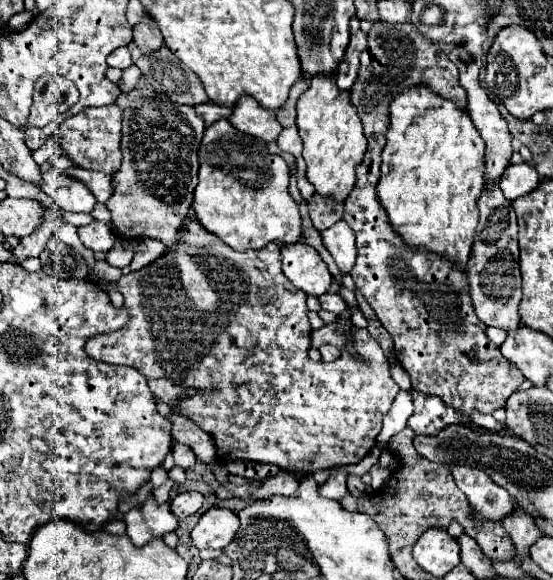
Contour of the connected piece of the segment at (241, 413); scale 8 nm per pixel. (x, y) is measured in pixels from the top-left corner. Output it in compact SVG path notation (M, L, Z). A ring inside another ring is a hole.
M193 214L185 216L183 224L179 226L179 242L175 246L175 250L167 250L163 256L159 256L155 262L147 264L145 268L137 270L137 272L129 272L127 276L121 276L117 280L119 292L125 298L125 308L129 310L129 322L115 330L115 332L107 332L107 334L97 334L93 338L87 340L85 344L85 352L99 360L99 362L109 362L109 364L125 364L125 366L133 366L137 368L143 376L147 376L149 380L149 388L155 394L155 398L165 400L165 402L173 402L179 412L187 418L191 418L201 430L205 430L207 434L213 436L215 446L217 446L217 458L221 460L255 460L255 462L265 462L265 464L277 464L279 468L287 470L287 472L317 472L323 468L337 468L337 466L347 466L347 464L357 464L373 446L375 446L375 438L381 430L381 420L383 416L389 412L399 386L395 384L395 380L391 378L389 372L389 362L381 350L381 346L363 334L357 334L357 326L351 324L353 332L351 332L351 340L353 336L357 336L357 348L359 348L359 358L355 358L353 354L349 354L346 350L341 352L341 356L329 364L325 362L311 362L307 356L309 350L309 336L311 336L311 326L309 326L307 294L303 290L297 290L283 274L281 270L281 250L277 242L269 242L265 248L259 250L233 250L227 244L223 244L219 238L215 238L209 230L205 230L197 218L193 218ZM261 290L267 290L267 296L261 296ZM187 386L199 388L201 392L191 398L185 394Z

